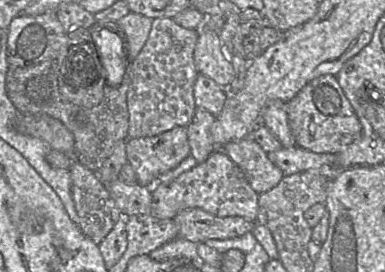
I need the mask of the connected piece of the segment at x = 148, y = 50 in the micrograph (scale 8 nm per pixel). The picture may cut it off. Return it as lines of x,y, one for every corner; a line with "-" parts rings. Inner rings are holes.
171,18
153,19
147,42
138,56
130,61
132,80
127,93
128,139
156,136
179,126
187,128
197,109
194,98
194,84
199,75
194,63
197,40
198,30
183,28

